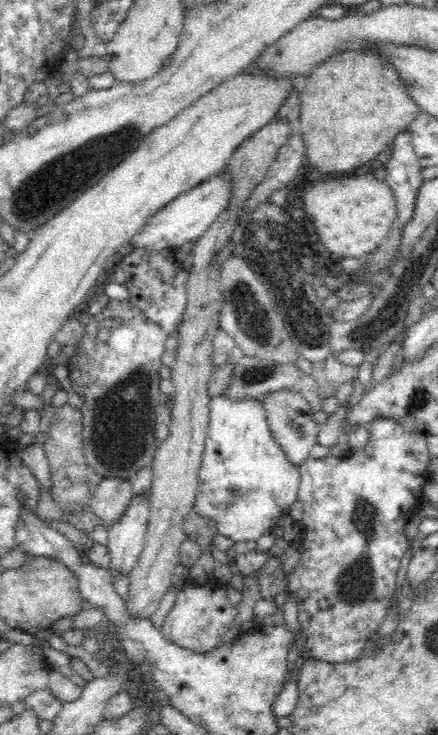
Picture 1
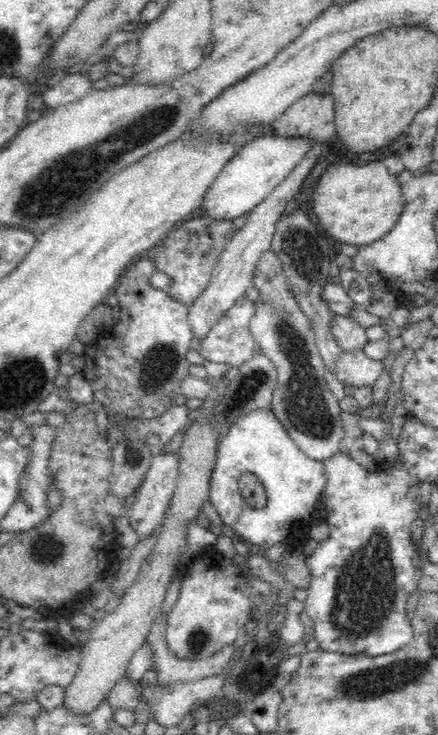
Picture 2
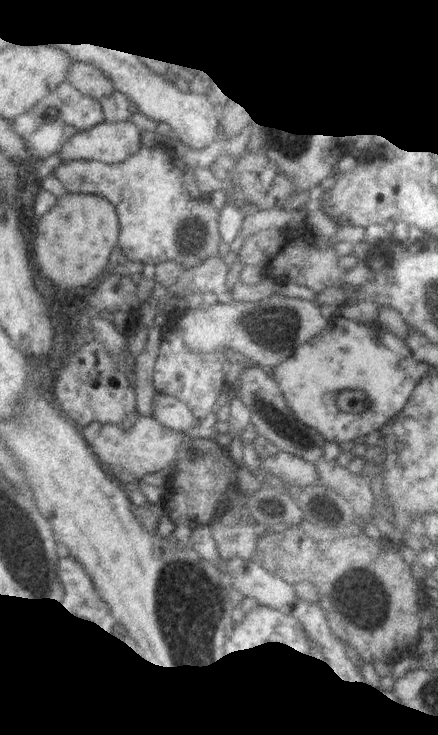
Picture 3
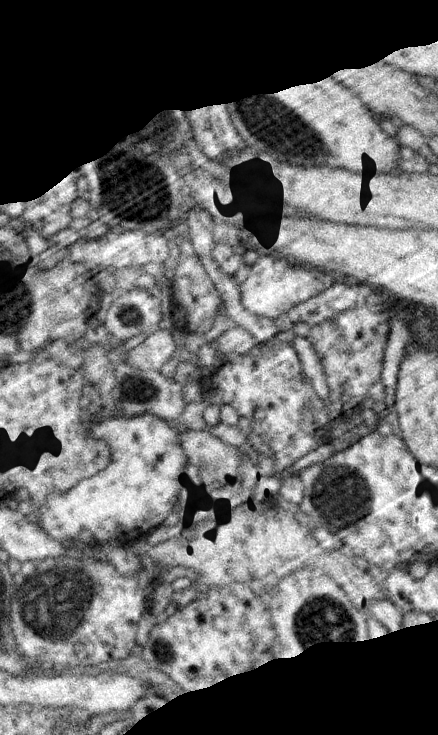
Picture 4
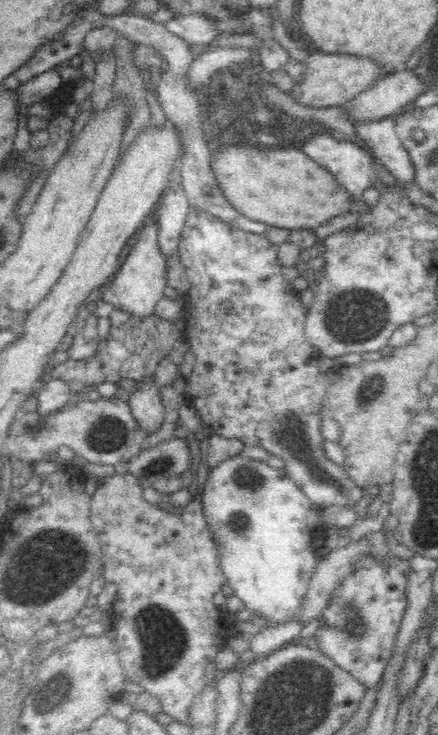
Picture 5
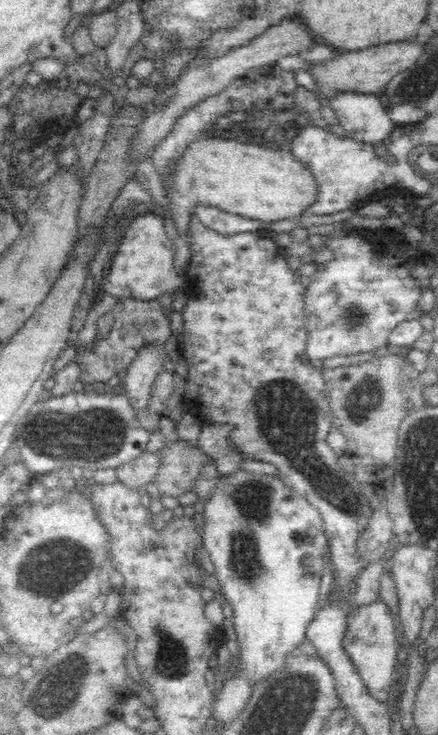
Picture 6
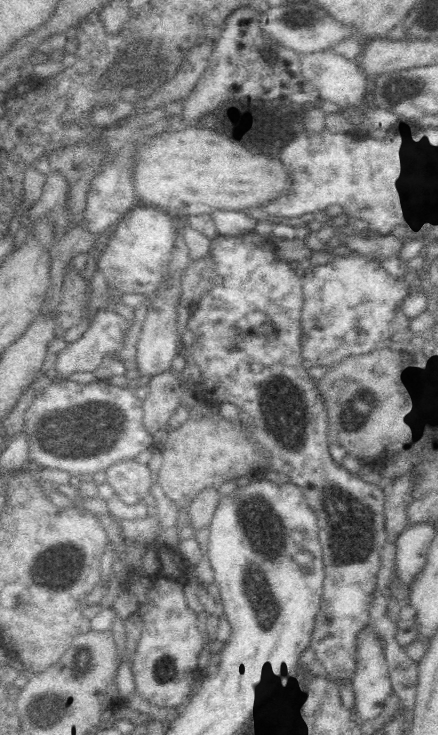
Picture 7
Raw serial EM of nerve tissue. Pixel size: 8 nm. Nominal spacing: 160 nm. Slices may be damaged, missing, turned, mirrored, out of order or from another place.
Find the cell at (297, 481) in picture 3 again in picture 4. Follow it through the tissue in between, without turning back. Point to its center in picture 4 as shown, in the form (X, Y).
(158, 349)

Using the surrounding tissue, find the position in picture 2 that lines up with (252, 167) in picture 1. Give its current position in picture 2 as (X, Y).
(280, 160)

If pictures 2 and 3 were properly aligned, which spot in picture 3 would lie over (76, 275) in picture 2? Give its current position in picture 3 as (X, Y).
(100, 521)

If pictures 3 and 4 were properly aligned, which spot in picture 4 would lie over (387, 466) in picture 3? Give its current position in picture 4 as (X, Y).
(48, 420)

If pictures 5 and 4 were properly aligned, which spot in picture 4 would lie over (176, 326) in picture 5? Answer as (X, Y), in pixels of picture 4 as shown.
(262, 338)

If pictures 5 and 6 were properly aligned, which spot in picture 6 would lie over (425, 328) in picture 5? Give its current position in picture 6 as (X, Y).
(419, 330)

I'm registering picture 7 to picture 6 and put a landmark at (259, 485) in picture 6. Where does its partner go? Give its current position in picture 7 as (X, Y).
(260, 484)

